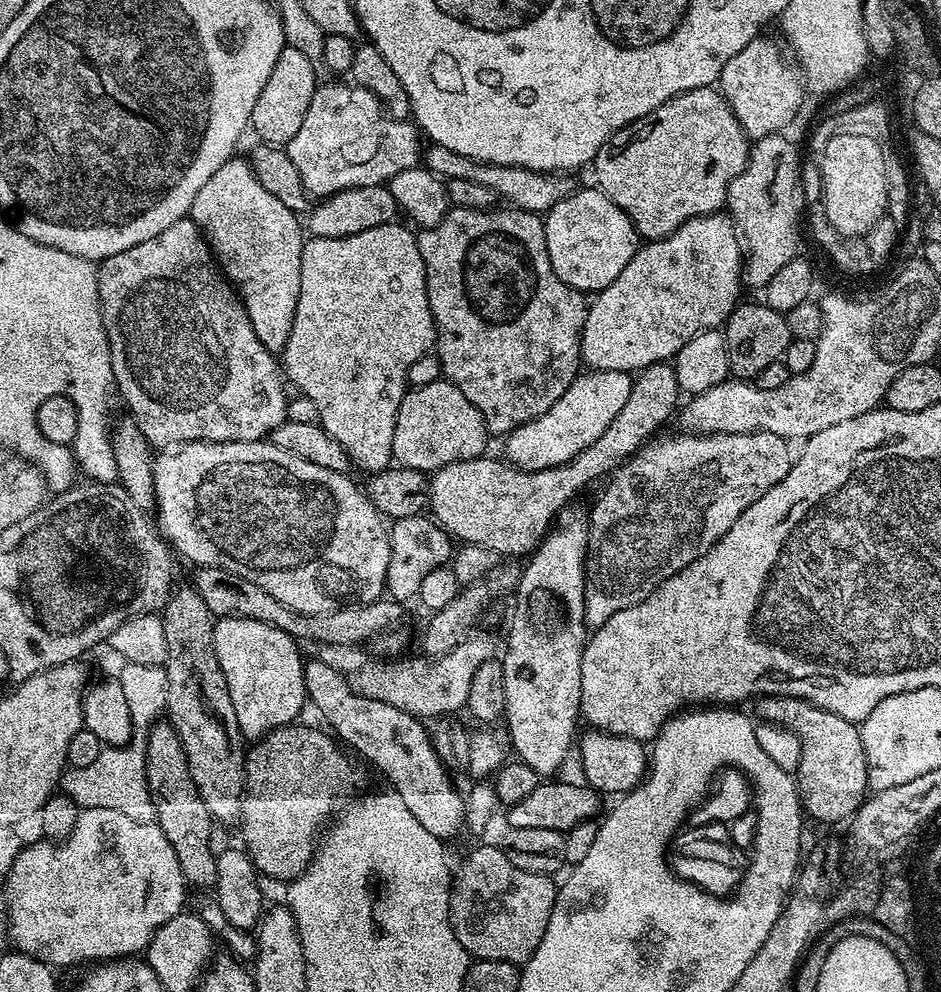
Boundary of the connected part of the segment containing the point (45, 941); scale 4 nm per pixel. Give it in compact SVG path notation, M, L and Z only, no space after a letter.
M86 808L81 811L74 830L70 831L70 836L66 837L63 843L53 843L45 838L38 840L37 844L32 844L29 848L28 845L21 847L20 853L10 866L8 876L2 882L4 900L8 903L8 921L6 921L8 939L14 945L15 951L25 952L56 970L61 970L60 968L66 967L67 964L80 964L83 960L107 962L117 958L132 958L147 949L153 934L160 926L170 922L179 912L185 911L186 881L182 874L182 866L178 866L178 857L174 855L174 849L170 847L170 842L166 842L166 834L162 834L159 824L155 822L126 818L126 814L118 814L118 810Z

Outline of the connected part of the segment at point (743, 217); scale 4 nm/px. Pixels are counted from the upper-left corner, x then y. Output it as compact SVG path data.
M777 134L774 136L767 136L766 138L762 138L761 140L755 141L755 143L753 143L751 145L751 147L749 147L749 150L748 150L748 164L747 164L747 166L745 166L744 169L742 170L742 174L738 174L738 178L734 178L734 182L730 182L730 186L728 187L728 199L726 201L726 208L727 208L727 211L730 213L730 215L731 215L731 217L732 217L741 237L742 237L743 243L746 245L746 252L747 252L746 271L743 273L742 280L743 280L743 283L745 285L747 285L747 287L749 284L750 287L756 288L756 290L762 290L763 288L765 288L765 286L770 282L770 278L774 278L774 274L778 274L778 270L782 270L782 266L786 266L786 262L790 262L801 251L801 248L800 248L800 224L801 224L801 228L802 228L802 221L805 219L805 216L806 216L806 205L804 202L804 187L802 187L800 185L800 174L802 171L802 163L800 164L800 152L799 152L799 150L796 149L795 146L792 145L791 142L788 141L786 137L787 137L787 135Z

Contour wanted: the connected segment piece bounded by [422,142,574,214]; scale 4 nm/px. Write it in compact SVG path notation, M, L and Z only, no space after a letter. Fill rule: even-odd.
M429 143L422 152L422 164L434 175L445 181L454 178L466 178L470 182L478 182L478 186L487 186L494 190L501 201L511 207L523 208L525 212L546 214L562 198L574 191L573 177L568 174L549 174L547 172L531 172L528 168L507 168L501 164L482 164L479 160L467 160L454 150L446 150L444 144Z

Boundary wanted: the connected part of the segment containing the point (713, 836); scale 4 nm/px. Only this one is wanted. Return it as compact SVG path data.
M707 824L701 828L689 827L681 831L670 845L672 871L686 882L696 884L715 896L727 897L740 887L746 868L740 864L741 849L732 843L729 829L722 824Z

